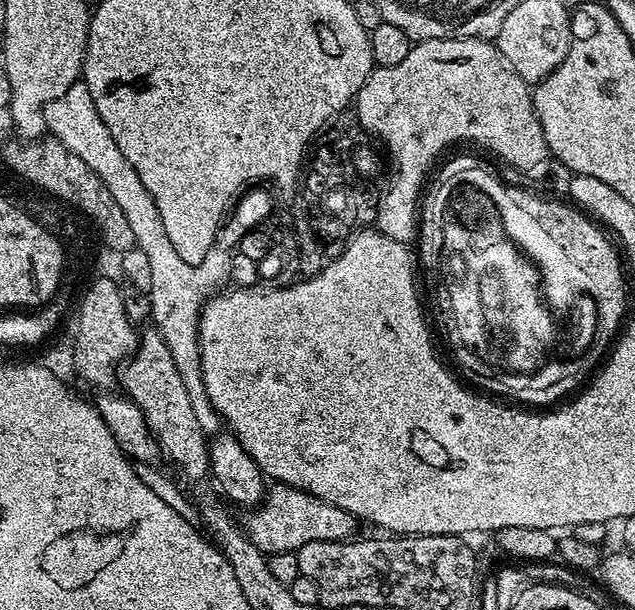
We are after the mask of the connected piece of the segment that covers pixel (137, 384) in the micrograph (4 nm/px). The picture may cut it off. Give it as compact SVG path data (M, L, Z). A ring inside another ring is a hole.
M159 330L142 332L138 347L122 368L121 387L122 383L127 390L124 391L126 398L134 401L141 409L149 429L159 440L164 456L183 467L185 478L206 480L211 465L207 456L209 439L204 435L201 425L197 425L189 393L185 393L185 381L181 381L181 373L177 373L177 365L173 365L173 353L169 353L169 345L165 345Z

